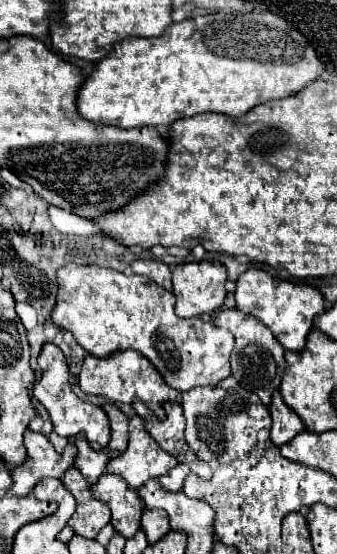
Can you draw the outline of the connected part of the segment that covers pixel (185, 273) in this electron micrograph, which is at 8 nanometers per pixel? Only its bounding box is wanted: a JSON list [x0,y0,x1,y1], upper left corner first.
[173,261,227,317]

